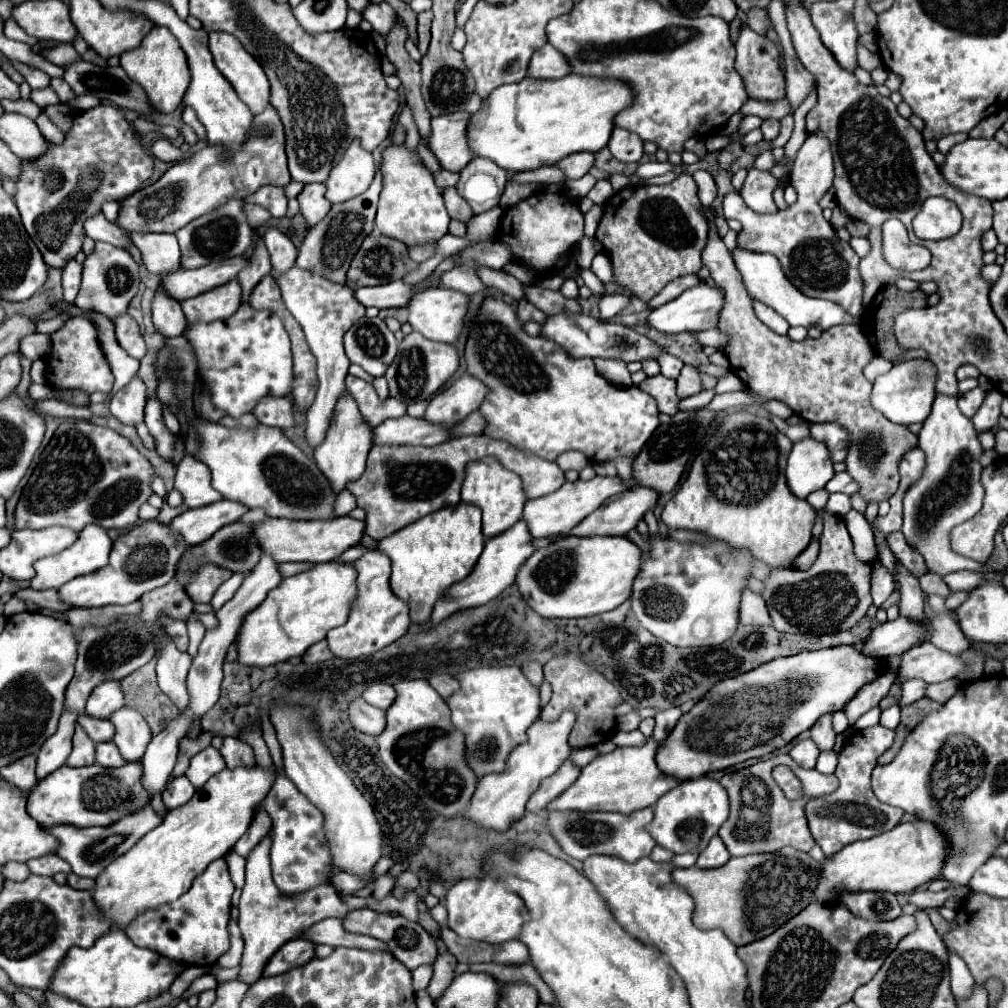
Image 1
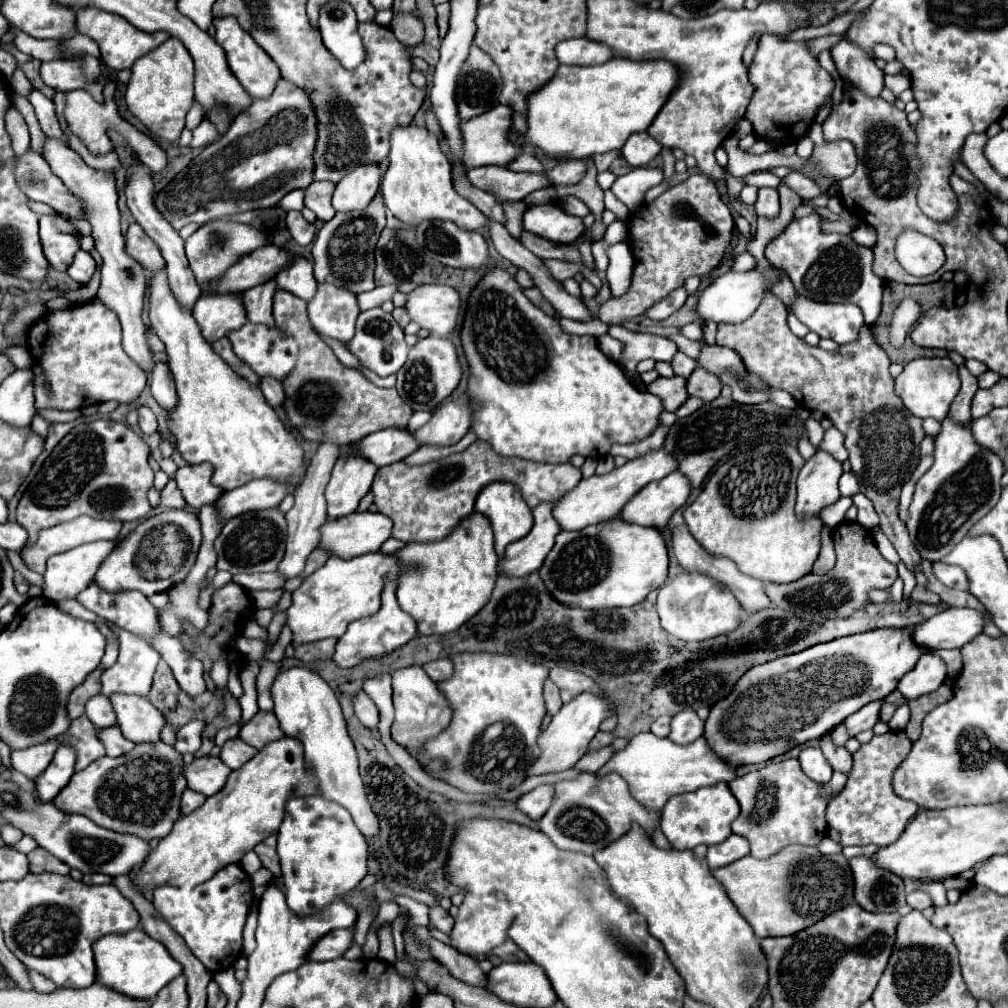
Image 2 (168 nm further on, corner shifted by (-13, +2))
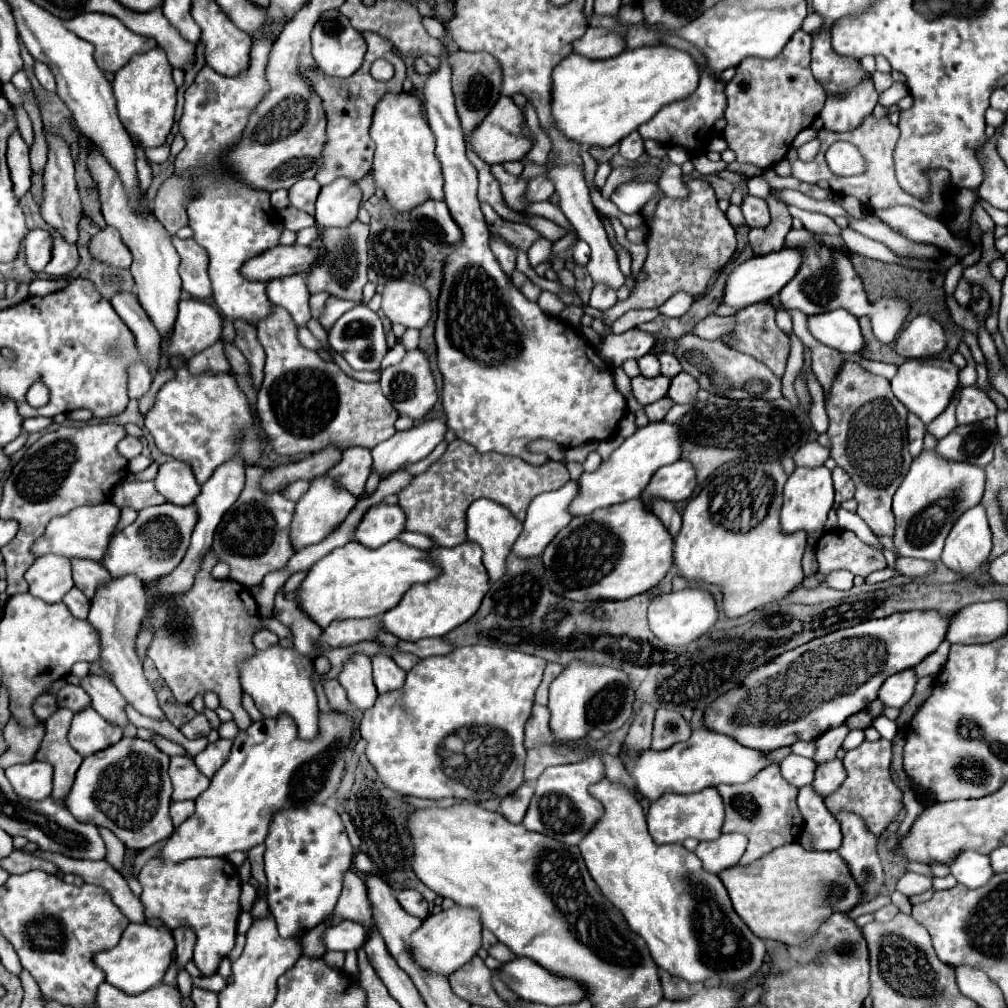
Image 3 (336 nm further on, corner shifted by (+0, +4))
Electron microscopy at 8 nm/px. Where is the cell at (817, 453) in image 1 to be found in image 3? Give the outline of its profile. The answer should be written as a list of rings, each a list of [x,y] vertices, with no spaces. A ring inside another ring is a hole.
[[[824,465],[816,469],[796,467],[784,487],[784,505],[780,513],[780,525],[786,533],[794,533],[800,529],[808,533],[824,531],[824,523],[826,523],[828,511],[832,509],[832,503],[834,503],[834,489],[832,489],[830,471]]]

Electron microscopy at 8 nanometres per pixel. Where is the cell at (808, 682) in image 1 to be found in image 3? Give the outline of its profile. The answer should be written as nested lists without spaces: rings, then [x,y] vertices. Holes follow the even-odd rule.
[[[908,611],[908,613],[894,613],[884,619],[864,621],[860,625],[834,631],[810,643],[804,643],[788,653],[782,653],[772,663],[754,669],[744,685],[730,689],[724,697],[712,701],[712,705],[704,711],[704,725],[710,731],[722,733],[746,745],[748,749],[756,749],[762,753],[770,753],[778,747],[792,745],[796,741],[814,741],[824,731],[844,723],[850,715],[866,709],[870,701],[878,697],[880,685],[894,673],[904,671],[908,667],[916,667],[926,655],[938,649],[946,635],[948,617],[936,611],[922,613],[922,611]]]

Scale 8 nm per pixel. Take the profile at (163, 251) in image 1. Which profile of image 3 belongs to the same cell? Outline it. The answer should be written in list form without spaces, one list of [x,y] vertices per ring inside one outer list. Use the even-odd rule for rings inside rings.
[[[106,227],[102,229],[92,241],[90,241],[90,253],[102,261],[108,263],[112,267],[120,267],[126,269],[132,263],[132,253],[130,249],[124,245],[120,233],[116,233],[116,229]]]

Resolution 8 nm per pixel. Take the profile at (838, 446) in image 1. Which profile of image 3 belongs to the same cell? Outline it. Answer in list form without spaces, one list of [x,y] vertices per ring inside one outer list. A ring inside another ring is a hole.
[[[808,443],[802,445],[796,453],[794,453],[794,463],[796,465],[804,465],[804,467],[818,467],[828,459],[828,449],[822,447],[820,443]]]

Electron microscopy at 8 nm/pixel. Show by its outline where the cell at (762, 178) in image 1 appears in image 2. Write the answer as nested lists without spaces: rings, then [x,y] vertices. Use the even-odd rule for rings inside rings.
[[[759,189],[759,195],[757,195],[757,201],[755,201],[755,213],[759,217],[767,217],[767,219],[773,219],[779,215],[779,193],[777,189]]]

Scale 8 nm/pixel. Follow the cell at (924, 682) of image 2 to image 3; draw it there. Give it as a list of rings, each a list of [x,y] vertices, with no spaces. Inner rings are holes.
[[[904,669],[900,673],[894,673],[890,675],[884,685],[880,687],[880,699],[886,707],[902,707],[910,701],[912,693],[914,693],[914,687],[918,683],[918,677],[914,673],[914,669]]]

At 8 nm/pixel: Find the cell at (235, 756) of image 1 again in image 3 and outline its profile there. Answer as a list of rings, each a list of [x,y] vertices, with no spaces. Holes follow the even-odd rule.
[[[218,739],[216,743],[210,743],[204,751],[200,751],[194,757],[194,761],[206,777],[212,777],[226,763],[226,759],[230,757],[230,751],[232,751],[232,741],[230,739]]]

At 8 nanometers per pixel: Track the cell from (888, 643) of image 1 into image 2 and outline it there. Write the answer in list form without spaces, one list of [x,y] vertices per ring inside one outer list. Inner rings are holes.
[[[951,607],[913,631],[913,641],[929,649],[959,649],[983,633],[987,613],[969,607]]]

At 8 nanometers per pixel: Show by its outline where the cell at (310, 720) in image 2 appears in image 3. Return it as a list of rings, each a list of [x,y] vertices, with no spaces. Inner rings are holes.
[[[274,645],[264,651],[256,651],[252,657],[242,661],[240,665],[240,683],[242,689],[252,695],[258,711],[264,717],[276,719],[280,715],[288,715],[296,721],[298,737],[304,741],[312,741],[320,735],[320,711],[316,701],[316,691],[312,685],[314,665],[308,657],[296,653],[294,649],[282,649]]]

